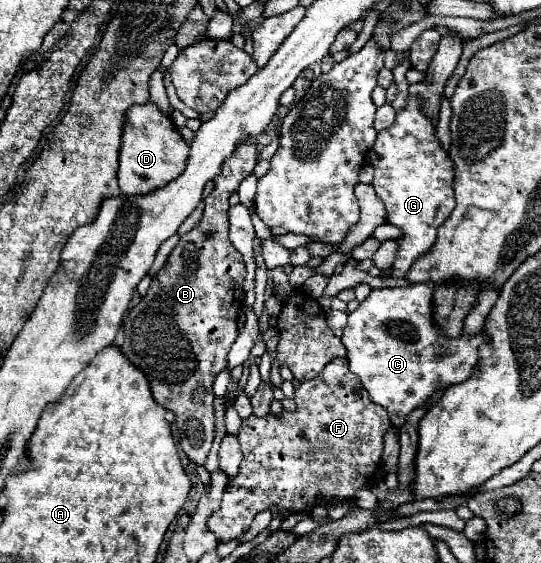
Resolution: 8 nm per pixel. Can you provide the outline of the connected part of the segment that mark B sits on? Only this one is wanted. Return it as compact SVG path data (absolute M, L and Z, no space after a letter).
M245 141L229 161L223 163L223 171L213 179L215 189L209 197L205 197L205 213L195 229L185 233L177 247L171 251L165 265L157 271L151 281L151 287L145 297L125 315L125 343L123 353L145 371L151 383L153 399L175 413L175 423L181 433L181 449L195 465L205 465L207 453L213 443L213 381L221 369L227 367L227 355L237 339L237 317L245 303L243 279L245 279L245 263L233 243L229 243L229 195L237 191L239 183L253 171L257 163L257 143Z

